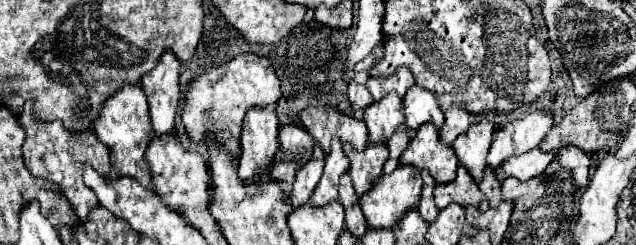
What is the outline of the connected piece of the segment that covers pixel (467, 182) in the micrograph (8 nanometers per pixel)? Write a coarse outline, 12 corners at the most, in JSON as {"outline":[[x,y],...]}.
{"outline":[[462,165],[454,181],[436,185],[438,209],[448,203],[488,207],[486,195]]}

